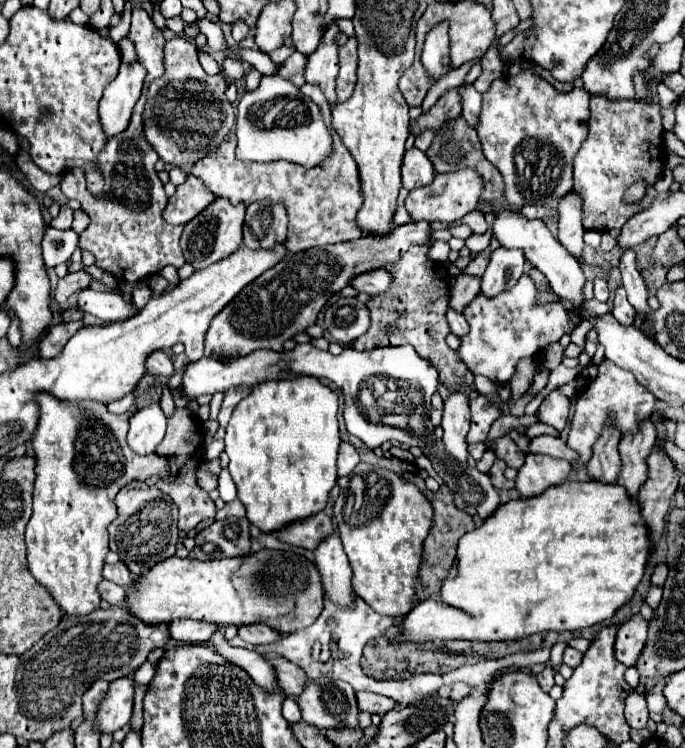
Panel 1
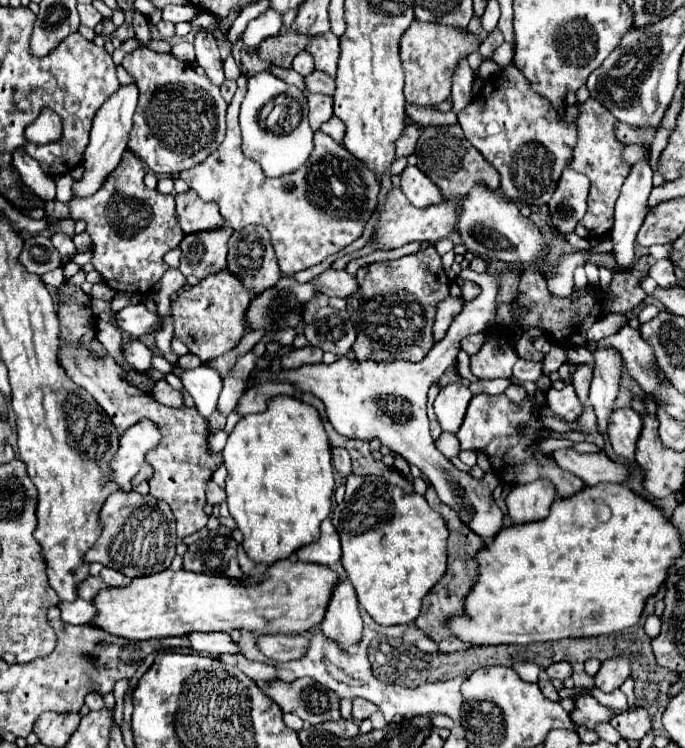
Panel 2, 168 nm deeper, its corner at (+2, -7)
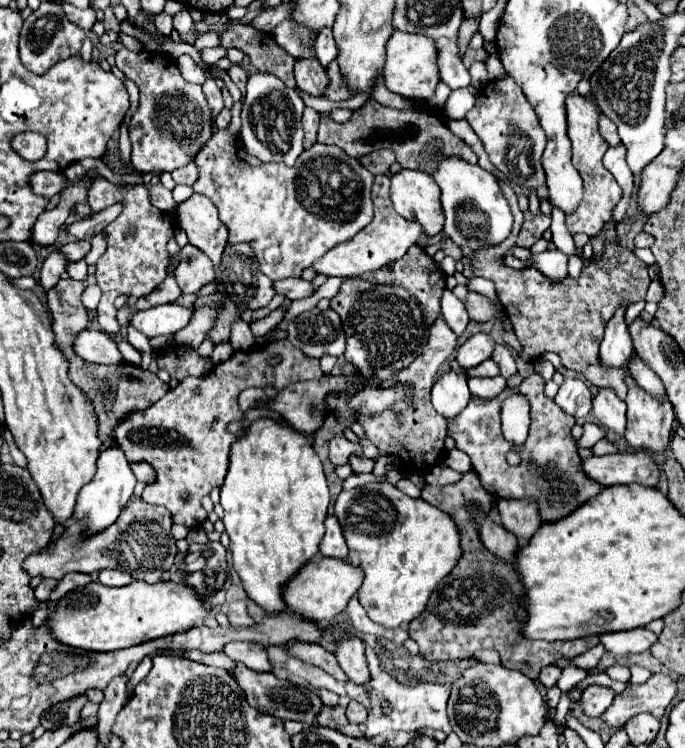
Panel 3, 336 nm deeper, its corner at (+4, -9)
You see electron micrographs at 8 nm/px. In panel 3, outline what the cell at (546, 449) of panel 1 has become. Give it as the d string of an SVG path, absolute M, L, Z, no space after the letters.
M613 453L605 457L589 457L583 461L583 471L601 487L639 483L655 487L659 479L657 465L649 453Z

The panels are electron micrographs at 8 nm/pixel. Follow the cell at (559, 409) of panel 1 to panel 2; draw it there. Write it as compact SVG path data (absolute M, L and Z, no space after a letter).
M571 383L565 385L561 391L551 387L547 391L547 405L563 421L571 421L571 423L575 423L579 419L579 415L583 413L583 403L579 401Z

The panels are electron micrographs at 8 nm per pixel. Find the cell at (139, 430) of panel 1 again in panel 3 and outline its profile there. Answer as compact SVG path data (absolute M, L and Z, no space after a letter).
M115 445L115 447L105 449L99 455L95 477L79 491L75 519L85 517L85 521L87 521L87 533L97 533L97 531L109 527L119 517L119 513L127 505L127 501L131 499L135 483L137 483L137 479L135 479L133 471L131 471L131 463L127 461L125 453L121 453L121 447Z

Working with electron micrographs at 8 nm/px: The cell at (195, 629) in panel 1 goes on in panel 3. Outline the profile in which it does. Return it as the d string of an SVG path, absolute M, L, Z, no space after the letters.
M229 641L229 645L225 645L223 653L231 661L243 663L253 671L271 671L271 665L269 665L269 659L267 659L263 645L245 643L245 641Z

